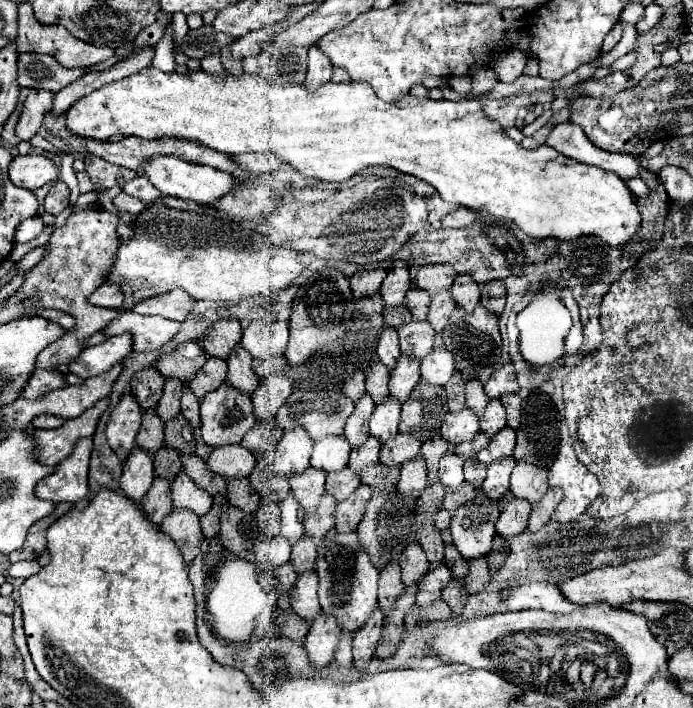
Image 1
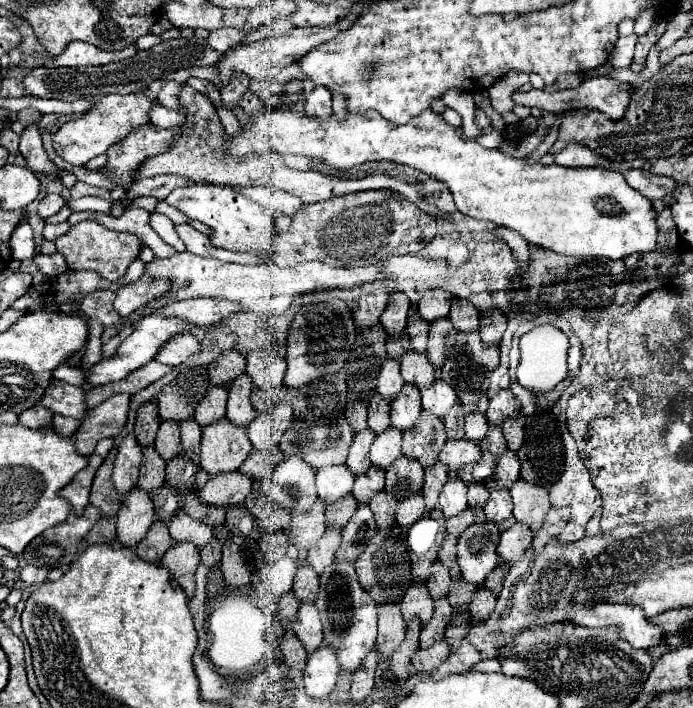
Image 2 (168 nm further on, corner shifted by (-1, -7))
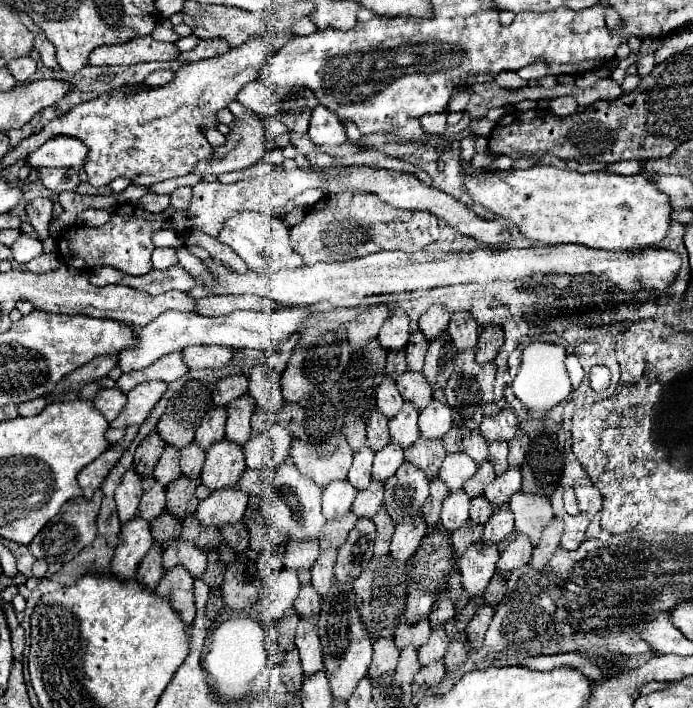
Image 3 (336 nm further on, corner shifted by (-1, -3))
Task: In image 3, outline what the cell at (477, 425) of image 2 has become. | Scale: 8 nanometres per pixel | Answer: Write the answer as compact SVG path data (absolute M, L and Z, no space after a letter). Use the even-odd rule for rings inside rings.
M469 432L465 438L463 438L463 452L469 454L477 464L485 462L489 458L489 452L487 452L487 442L485 438L481 436L481 432Z

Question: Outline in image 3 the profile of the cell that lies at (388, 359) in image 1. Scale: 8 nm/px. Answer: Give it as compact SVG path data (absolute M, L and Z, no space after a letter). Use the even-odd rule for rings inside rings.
M385 376L381 386L377 388L377 410L385 416L385 418L393 418L399 414L403 406L403 400L401 400L401 394L397 392L395 388L395 382Z

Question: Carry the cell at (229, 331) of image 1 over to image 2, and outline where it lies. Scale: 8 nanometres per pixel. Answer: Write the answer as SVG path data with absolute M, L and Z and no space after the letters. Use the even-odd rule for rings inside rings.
M227 350L227 352L221 352L215 362L209 364L207 372L209 372L209 378L213 384L225 386L235 376L245 372L245 364L247 364L245 356L239 350Z

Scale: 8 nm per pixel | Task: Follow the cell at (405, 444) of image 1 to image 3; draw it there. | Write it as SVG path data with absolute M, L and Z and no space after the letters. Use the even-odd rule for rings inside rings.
M403 462L395 476L391 476L385 482L385 508L395 524L407 516L421 512L421 506L427 500L427 496L427 476L409 462Z

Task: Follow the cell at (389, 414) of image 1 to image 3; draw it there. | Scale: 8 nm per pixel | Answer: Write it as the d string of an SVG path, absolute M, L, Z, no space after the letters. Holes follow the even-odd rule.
M387 444L385 450L375 454L375 462L373 462L373 480L385 482L387 478L391 478L397 468L403 462L403 452L401 448L393 448L393 444Z

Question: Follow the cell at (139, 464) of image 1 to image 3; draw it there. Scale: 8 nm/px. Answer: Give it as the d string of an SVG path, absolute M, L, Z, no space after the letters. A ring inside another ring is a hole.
M131 520L121 526L119 546L115 548L115 556L111 560L111 574L119 580L133 580L139 562L153 546L153 538L149 532L149 524L141 524L141 520Z

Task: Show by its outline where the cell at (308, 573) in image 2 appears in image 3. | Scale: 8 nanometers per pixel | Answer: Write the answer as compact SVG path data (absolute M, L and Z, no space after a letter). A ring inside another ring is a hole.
M311 584L301 586L301 592L297 596L297 604L293 608L299 614L299 618L315 618L315 616L319 616L321 600L319 600L319 596L317 596L317 592L315 592L315 588Z

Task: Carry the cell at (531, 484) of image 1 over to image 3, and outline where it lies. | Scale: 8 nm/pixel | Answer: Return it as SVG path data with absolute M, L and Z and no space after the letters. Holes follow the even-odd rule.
M517 492L509 506L515 516L515 530L519 534L525 534L531 540L531 544L537 546L543 528L553 520L553 508L549 498Z

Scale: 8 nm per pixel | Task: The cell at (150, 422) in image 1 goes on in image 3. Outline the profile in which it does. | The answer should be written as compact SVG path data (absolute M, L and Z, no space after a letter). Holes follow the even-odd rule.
M143 478L143 490L139 518L151 522L165 510L165 488L161 488L153 478Z

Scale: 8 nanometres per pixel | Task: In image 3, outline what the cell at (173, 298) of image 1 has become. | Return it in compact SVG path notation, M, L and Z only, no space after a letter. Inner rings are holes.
M223 294L223 296L209 296L209 298L201 298L197 300L197 310L199 314L205 316L225 316L237 310L275 310L277 304L273 300L267 298L257 298L257 296L231 296L231 294Z

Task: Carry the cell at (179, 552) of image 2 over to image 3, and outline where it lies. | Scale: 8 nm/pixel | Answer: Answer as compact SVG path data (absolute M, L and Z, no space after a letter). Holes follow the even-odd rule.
M173 568L157 586L157 594L167 598L173 606L173 610L181 616L185 626L193 624L195 618L195 598L193 598L193 578L185 568Z

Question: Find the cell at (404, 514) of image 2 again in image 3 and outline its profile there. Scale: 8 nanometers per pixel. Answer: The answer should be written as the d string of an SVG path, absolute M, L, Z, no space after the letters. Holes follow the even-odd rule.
M421 514L411 516L409 520L397 524L391 540L391 556L399 562L407 562L415 554L425 532L427 532L427 524L423 522Z

